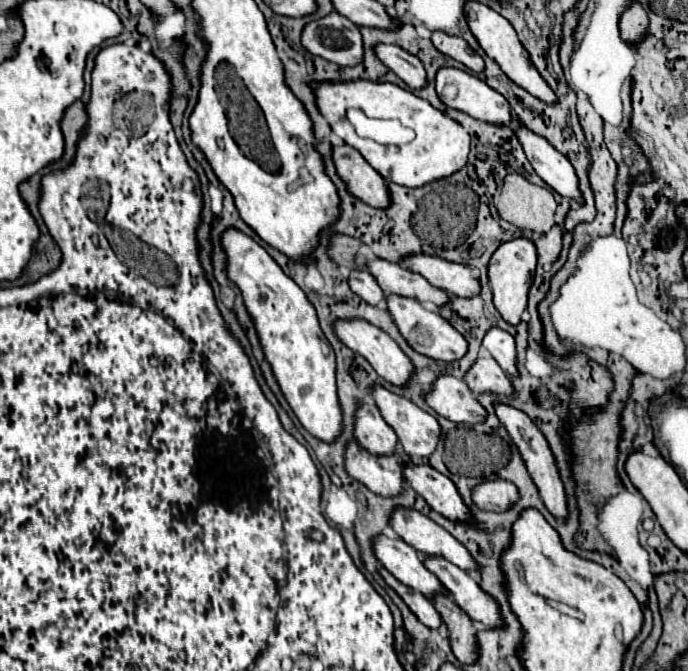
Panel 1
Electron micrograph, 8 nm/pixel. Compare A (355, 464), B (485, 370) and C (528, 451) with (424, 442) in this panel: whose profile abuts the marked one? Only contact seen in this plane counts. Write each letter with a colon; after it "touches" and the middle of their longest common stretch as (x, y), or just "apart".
A: touches (405, 452)
B: apart
C: apart

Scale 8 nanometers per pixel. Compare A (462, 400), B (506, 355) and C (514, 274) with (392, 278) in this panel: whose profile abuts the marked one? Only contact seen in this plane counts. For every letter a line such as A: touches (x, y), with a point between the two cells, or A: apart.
A: apart
B: apart
C: apart

